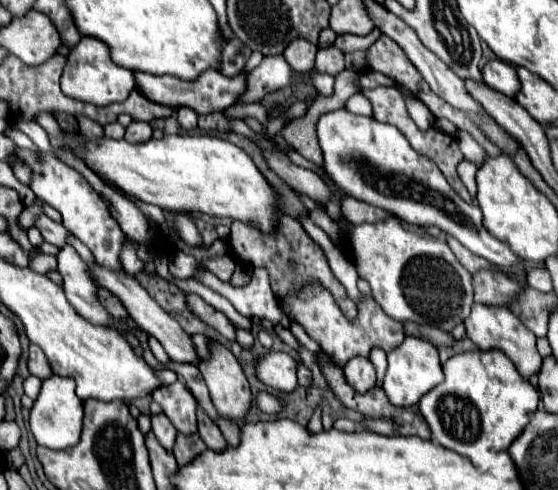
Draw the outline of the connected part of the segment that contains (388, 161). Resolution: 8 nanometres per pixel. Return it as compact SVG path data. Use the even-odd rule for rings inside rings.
M336 109L336 111L320 115L316 123L316 137L322 149L322 157L324 157L324 171L344 191L346 197L354 197L368 205L380 207L412 225L422 225L422 227L436 225L444 233L456 237L474 255L484 257L498 271L502 271L512 281L518 281L522 287L526 287L526 269L522 267L522 259L516 253L512 253L512 249L506 243L498 241L484 229L482 211L476 205L462 201L462 197L458 197L458 193L454 193L454 189L448 185L442 171L430 159L416 153L406 141L406 137L402 137L402 133L396 131L394 125L380 123L372 117L360 117L360 115L348 113L346 109Z

